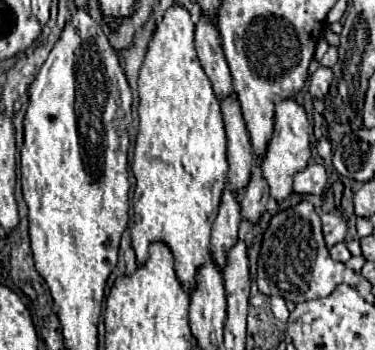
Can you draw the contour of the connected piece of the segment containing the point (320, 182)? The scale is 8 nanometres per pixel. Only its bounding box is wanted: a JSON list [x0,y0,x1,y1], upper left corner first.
[293,163,327,195]

